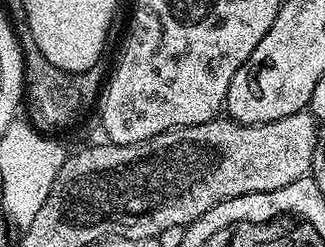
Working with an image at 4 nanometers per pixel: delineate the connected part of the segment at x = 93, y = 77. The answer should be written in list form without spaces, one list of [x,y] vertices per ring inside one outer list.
[[[16,37],[16,41],[19,43],[21,57],[24,60],[24,95],[29,113],[27,116],[35,128],[44,133],[66,129],[84,116],[91,106],[92,108],[95,106],[108,71],[105,62],[99,61],[84,72],[62,71],[42,55],[35,40],[32,41],[32,45],[28,45],[24,37]]]

